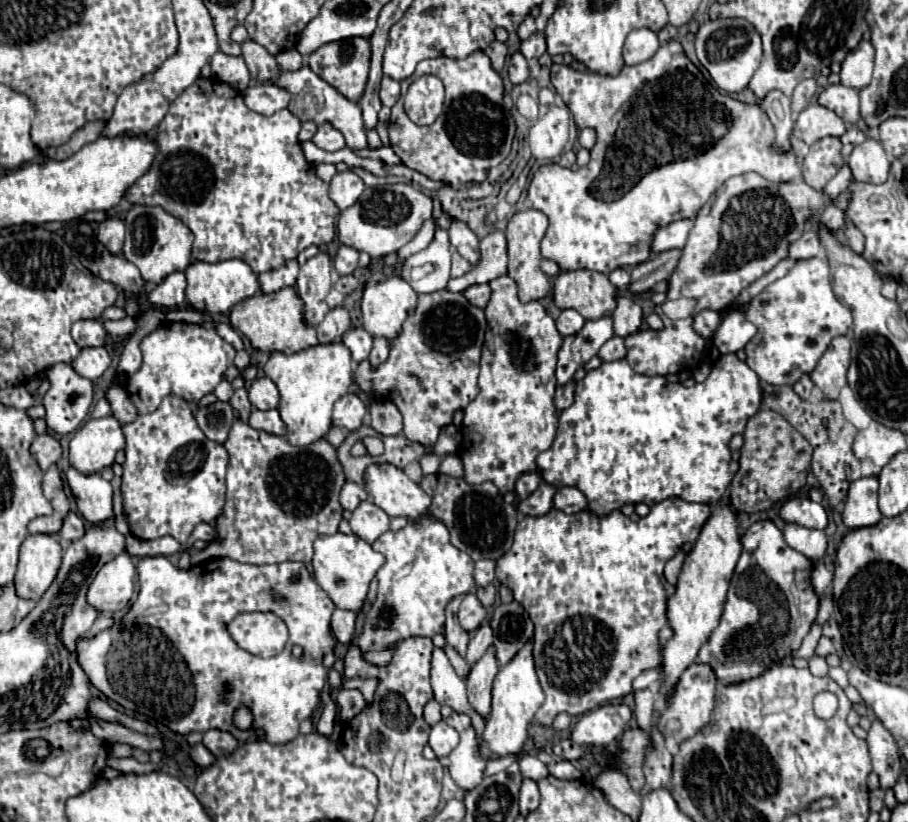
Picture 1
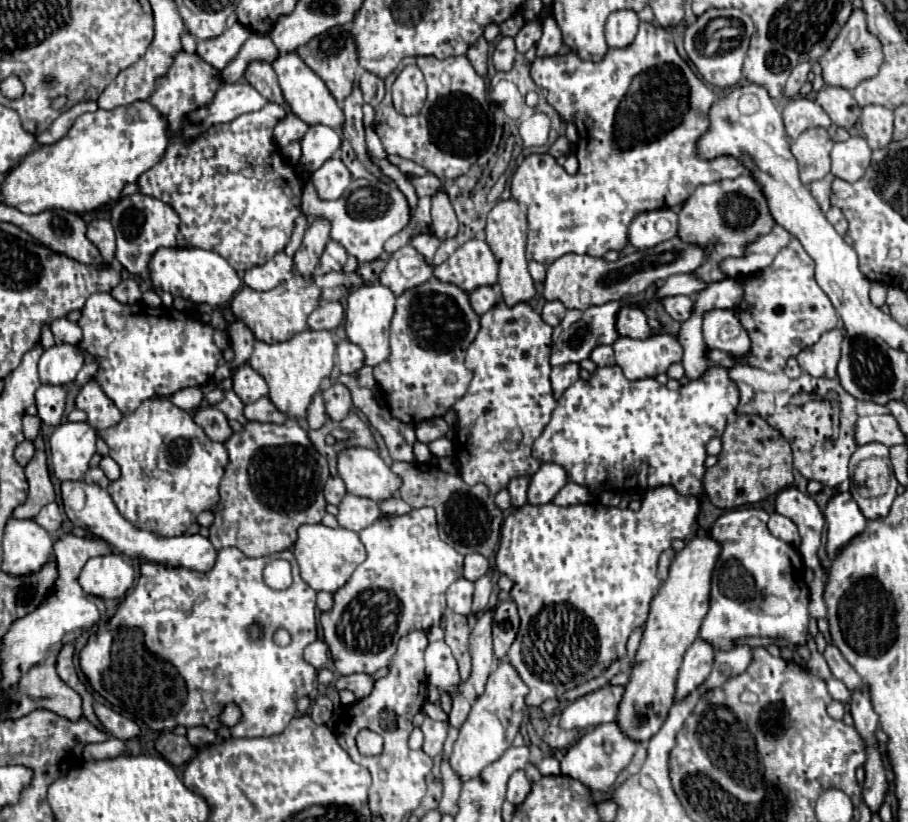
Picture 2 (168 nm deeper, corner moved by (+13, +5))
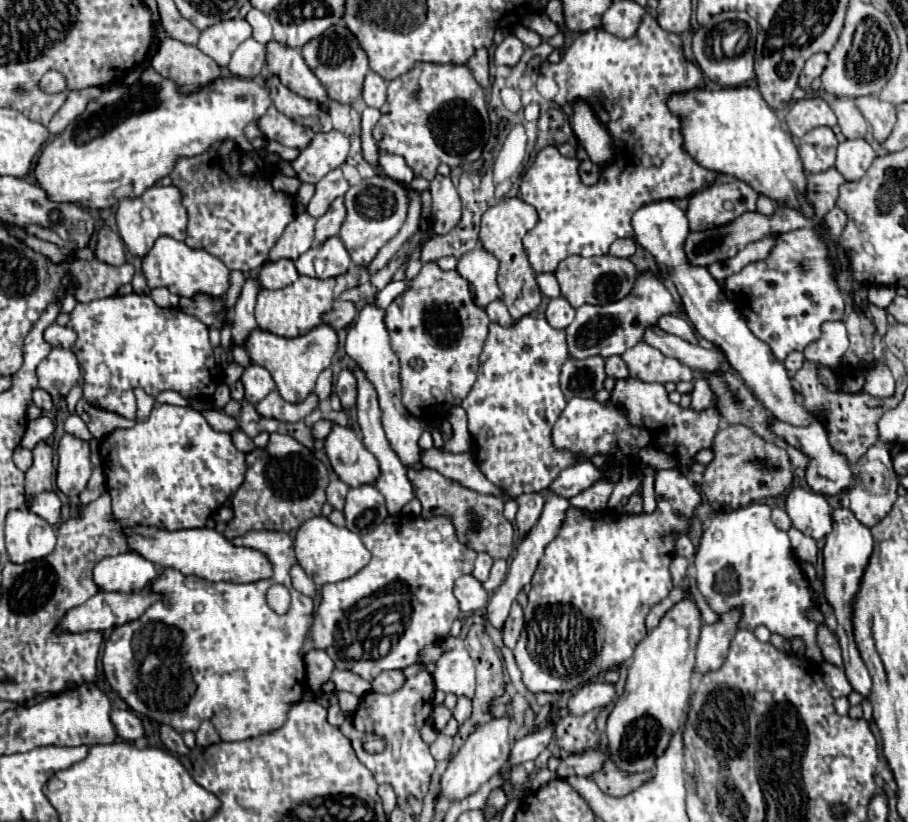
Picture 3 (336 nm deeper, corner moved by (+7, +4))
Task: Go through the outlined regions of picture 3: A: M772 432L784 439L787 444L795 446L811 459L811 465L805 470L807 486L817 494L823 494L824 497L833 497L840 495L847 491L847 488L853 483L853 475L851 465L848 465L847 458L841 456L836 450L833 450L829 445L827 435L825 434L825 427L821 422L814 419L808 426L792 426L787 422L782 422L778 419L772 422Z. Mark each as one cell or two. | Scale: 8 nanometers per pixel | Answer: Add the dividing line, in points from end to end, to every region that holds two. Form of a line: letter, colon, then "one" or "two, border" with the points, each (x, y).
A: one

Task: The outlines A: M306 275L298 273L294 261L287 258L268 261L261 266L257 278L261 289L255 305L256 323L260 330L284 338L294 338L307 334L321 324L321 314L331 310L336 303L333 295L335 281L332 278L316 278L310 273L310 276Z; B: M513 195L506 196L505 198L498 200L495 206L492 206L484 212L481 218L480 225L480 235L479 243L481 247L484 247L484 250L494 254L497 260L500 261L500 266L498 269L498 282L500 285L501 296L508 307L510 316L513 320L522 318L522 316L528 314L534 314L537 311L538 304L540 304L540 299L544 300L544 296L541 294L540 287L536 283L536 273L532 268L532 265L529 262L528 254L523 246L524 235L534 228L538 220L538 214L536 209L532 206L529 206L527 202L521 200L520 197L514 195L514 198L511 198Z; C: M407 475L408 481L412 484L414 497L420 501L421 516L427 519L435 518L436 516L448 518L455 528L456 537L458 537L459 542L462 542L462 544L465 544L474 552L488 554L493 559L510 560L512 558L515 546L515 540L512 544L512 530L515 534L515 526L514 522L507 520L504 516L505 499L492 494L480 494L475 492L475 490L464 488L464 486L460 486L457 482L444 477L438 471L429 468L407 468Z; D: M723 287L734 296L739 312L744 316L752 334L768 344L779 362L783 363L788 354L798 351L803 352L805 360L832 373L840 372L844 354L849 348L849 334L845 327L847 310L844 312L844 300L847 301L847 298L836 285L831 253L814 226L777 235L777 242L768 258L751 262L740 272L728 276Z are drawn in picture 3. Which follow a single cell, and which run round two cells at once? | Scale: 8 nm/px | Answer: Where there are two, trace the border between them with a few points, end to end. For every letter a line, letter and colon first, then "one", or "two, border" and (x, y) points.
A: two, border (302, 274), (284, 287), (276, 289), (261, 288)
B: one
C: one
D: two, border (844, 321), (827, 321), (822, 326), (819, 337), (812, 341), (803, 351)

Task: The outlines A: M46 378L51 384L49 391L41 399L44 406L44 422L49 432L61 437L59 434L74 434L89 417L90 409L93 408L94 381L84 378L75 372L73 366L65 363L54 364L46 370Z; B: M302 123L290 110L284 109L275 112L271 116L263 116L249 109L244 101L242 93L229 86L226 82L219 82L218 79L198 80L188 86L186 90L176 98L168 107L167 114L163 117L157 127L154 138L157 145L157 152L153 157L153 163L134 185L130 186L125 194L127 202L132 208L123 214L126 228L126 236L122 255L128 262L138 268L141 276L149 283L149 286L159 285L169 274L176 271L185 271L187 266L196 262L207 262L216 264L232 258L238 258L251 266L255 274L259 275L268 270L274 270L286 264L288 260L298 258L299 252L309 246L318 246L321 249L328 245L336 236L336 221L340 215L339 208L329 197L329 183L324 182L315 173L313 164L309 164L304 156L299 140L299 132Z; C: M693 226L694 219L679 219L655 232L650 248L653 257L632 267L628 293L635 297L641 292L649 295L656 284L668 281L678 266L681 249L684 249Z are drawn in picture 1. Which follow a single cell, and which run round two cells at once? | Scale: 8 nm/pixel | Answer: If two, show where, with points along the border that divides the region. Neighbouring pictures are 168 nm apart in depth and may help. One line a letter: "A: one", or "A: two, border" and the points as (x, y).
A: one
B: two, border (133, 205), (157, 205), (176, 217), (192, 233), (191, 256), (194, 260)
C: two, border (680, 249), (671, 248), (653, 254)

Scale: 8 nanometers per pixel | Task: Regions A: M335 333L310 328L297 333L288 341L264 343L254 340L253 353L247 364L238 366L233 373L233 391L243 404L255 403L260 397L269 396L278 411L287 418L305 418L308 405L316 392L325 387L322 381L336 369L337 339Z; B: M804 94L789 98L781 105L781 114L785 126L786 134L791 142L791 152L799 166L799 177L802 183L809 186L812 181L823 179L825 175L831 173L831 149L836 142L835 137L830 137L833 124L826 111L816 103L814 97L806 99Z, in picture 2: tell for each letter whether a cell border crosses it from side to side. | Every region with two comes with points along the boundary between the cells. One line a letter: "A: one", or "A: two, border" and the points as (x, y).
A: two, border (247, 364), (265, 380), (269, 395)
B: two, border (829, 130), (824, 126), (814, 126), (804, 130), (792, 141)

